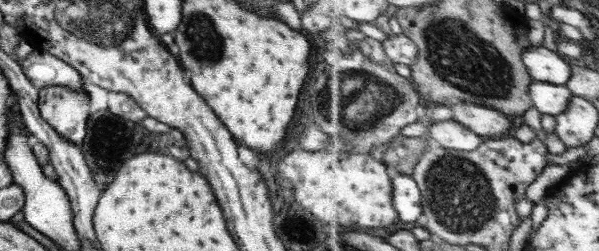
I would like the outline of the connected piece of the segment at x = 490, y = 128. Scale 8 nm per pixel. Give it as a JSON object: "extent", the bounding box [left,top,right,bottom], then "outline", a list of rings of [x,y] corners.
{"extent":[450,101,512,138],"outline":[[[458,101],[456,105],[450,103],[450,106],[454,109],[454,118],[458,123],[466,125],[468,129],[471,129],[474,133],[485,138],[488,136],[502,137],[501,135],[506,135],[506,133],[512,129],[512,121],[508,119],[505,113],[502,113],[502,111],[498,111],[497,109],[469,104],[462,101]]]}

